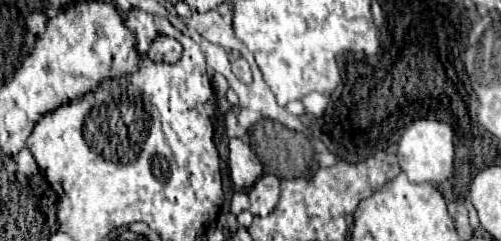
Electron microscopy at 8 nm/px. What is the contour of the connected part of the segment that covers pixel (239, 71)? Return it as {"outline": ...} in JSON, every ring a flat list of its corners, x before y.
{"outline":[[236,59,234,63,232,63,232,71,234,71,234,75,242,81,242,83,252,83,252,71,250,71,250,67,248,67,248,63,246,63,246,59]]}

